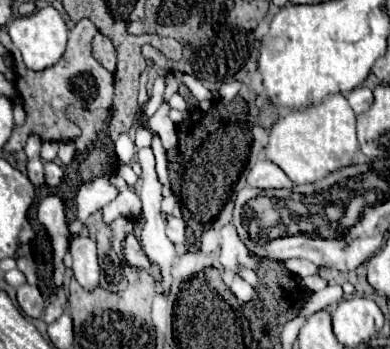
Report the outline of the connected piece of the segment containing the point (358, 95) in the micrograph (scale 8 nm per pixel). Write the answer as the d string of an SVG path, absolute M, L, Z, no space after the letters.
M357 87L347 95L347 101L357 115L365 113L373 103L373 91L369 87Z

